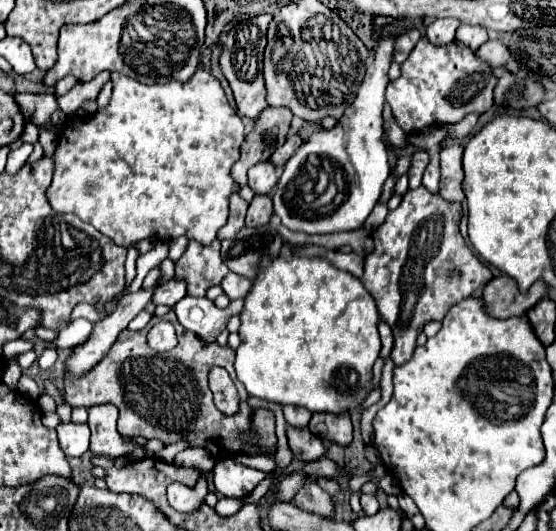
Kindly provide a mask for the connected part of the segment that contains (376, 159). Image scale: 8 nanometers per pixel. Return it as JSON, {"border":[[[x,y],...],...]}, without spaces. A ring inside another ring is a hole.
{"border":[[[383,40],[379,44],[377,54],[375,54],[375,62],[367,68],[367,74],[359,86],[359,92],[357,92],[357,98],[353,100],[353,106],[349,110],[345,110],[345,116],[337,122],[337,126],[331,130],[315,132],[285,164],[285,170],[283,170],[283,174],[275,186],[275,192],[273,192],[273,206],[275,206],[275,214],[279,216],[279,220],[285,220],[281,224],[287,226],[289,230],[305,232],[305,234],[331,234],[331,232],[357,230],[357,228],[363,228],[369,212],[373,210],[375,202],[379,200],[379,196],[383,192],[383,184],[389,176],[387,146],[381,140],[383,138],[381,112],[383,112],[383,104],[385,104],[385,90],[389,84],[387,70],[391,64],[391,48],[393,48],[393,40]],[[311,154],[327,156],[345,172],[347,194],[343,196],[343,202],[327,216],[313,216],[313,218],[291,216],[289,204],[285,200],[285,192],[297,180],[297,176],[303,172],[307,158]]]}

